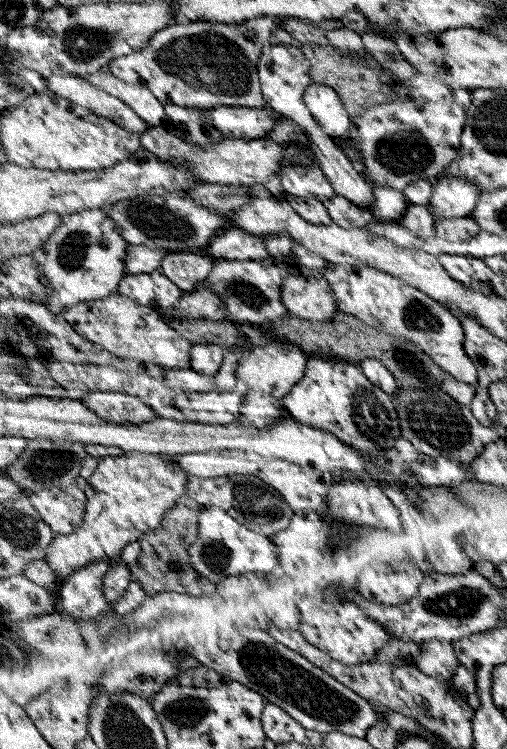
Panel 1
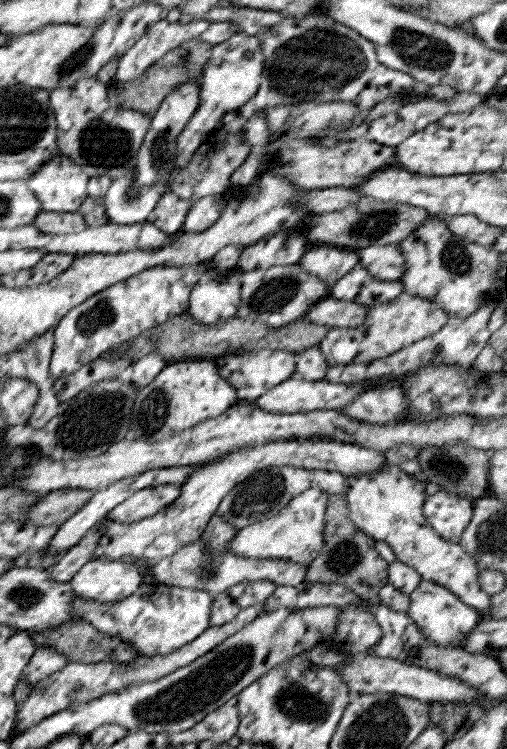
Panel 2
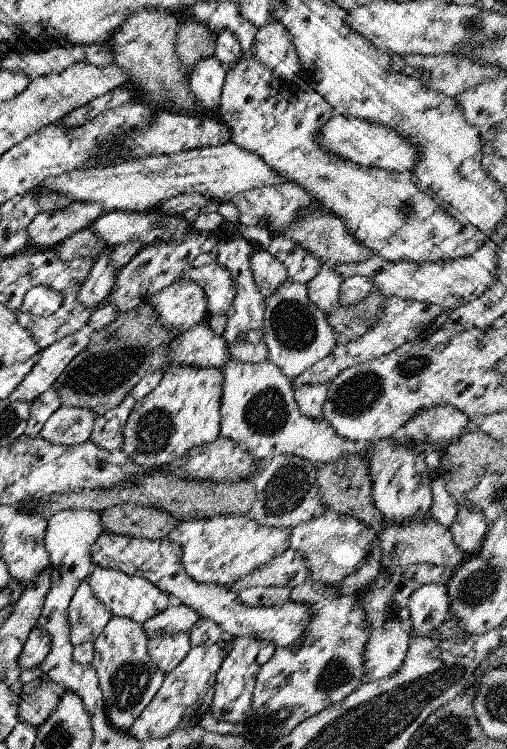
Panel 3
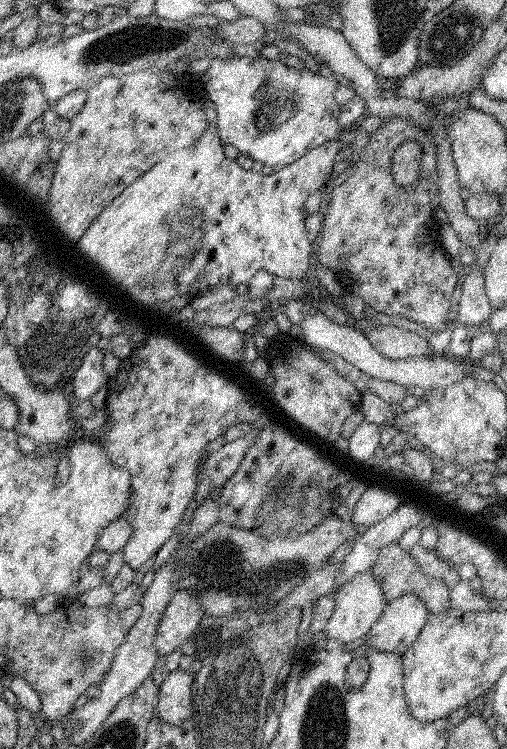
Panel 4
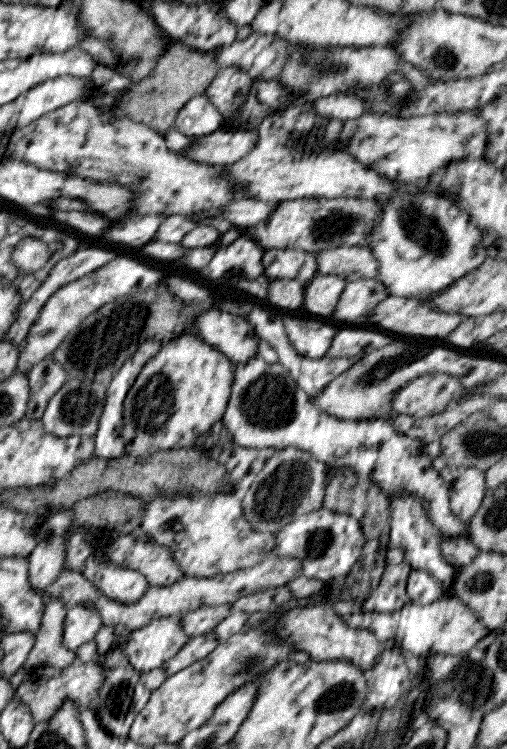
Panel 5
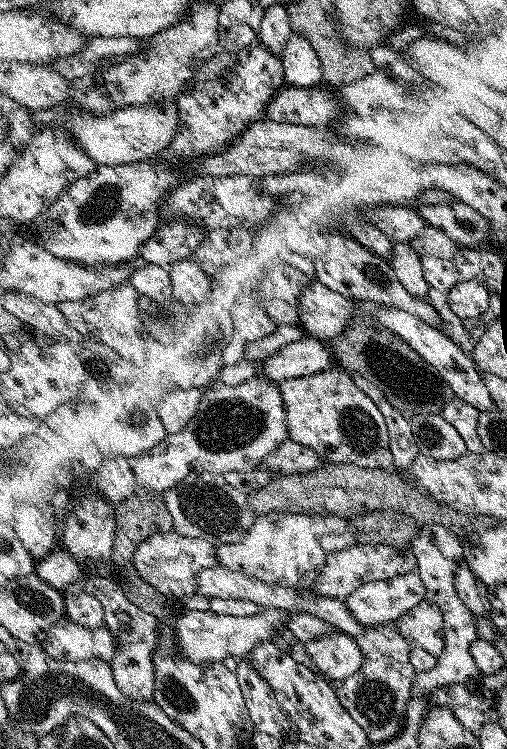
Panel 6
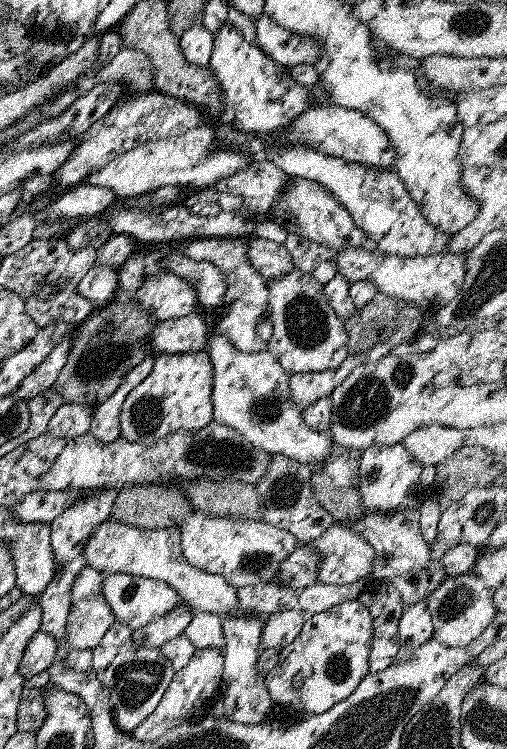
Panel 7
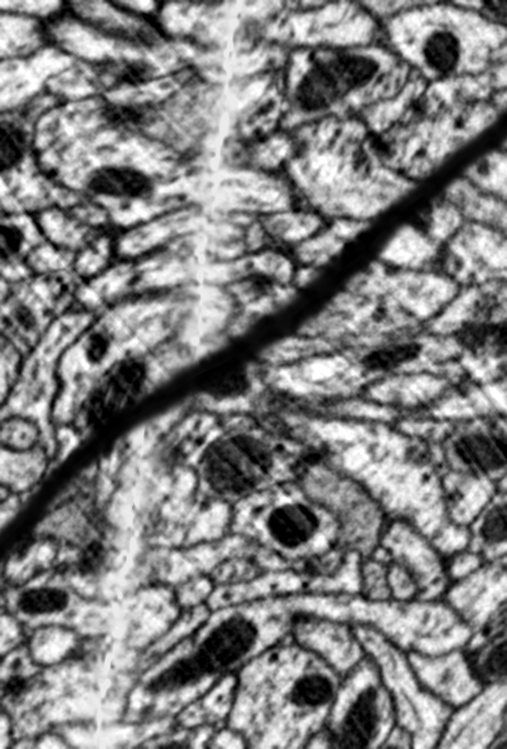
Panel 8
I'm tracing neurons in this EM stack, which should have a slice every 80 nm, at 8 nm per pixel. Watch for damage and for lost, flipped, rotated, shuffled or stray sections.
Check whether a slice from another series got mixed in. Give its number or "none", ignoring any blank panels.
4

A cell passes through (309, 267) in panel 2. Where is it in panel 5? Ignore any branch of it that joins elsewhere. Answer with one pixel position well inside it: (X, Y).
(319, 298)

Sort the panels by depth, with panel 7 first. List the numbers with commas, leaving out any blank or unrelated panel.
7, 3, 6, 5, 8, 1, 2

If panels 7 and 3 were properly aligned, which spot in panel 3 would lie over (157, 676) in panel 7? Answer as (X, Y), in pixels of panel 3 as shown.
(152, 674)

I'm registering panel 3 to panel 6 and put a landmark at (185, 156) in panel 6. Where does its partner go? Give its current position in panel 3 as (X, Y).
(326, 169)

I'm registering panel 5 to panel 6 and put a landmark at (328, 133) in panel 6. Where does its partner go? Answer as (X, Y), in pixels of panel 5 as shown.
(173, 172)

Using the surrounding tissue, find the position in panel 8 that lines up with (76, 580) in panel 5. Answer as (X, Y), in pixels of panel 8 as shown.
(56, 591)

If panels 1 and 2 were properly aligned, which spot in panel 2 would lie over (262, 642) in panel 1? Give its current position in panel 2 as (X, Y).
(239, 638)

